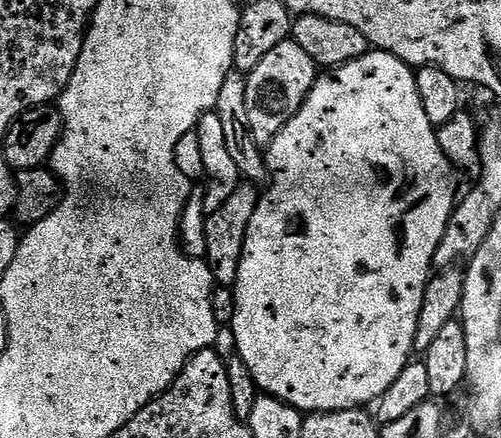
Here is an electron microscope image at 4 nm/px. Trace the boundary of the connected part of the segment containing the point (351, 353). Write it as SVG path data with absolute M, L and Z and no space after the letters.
M372 48L367 51L365 56L353 60L349 64L336 66L328 69L326 72L320 73L316 77L309 96L303 101L301 108L293 116L293 120L289 120L287 126L281 128L279 134L266 147L265 170L266 166L268 172L271 173L271 187L268 190L264 189L262 191L259 203L257 204L257 212L253 212L253 220L249 222L249 232L245 236L245 248L243 249L241 268L237 268L237 280L233 287L235 291L235 315L229 328L235 337L235 349L238 361L243 362L245 368L249 368L249 372L253 372L253 380L264 395L281 400L285 404L297 408L300 412L306 412L307 414L328 414L334 410L357 410L370 407L370 402L371 405L378 403L379 398L385 392L389 392L389 387L393 385L393 380L397 380L397 376L401 376L401 372L405 369L407 363L412 361L413 351L415 350L415 337L417 336L417 320L421 312L421 300L425 300L427 281L433 276L435 249L445 232L445 228L449 224L449 216L452 210L454 210L457 201L457 194L455 195L456 179L453 177L453 171L449 160L445 156L445 152L441 152L437 127L429 124L429 116L425 116L425 107L421 105L421 92L417 92L415 70L412 67L406 66L397 56L393 56L384 50Z

